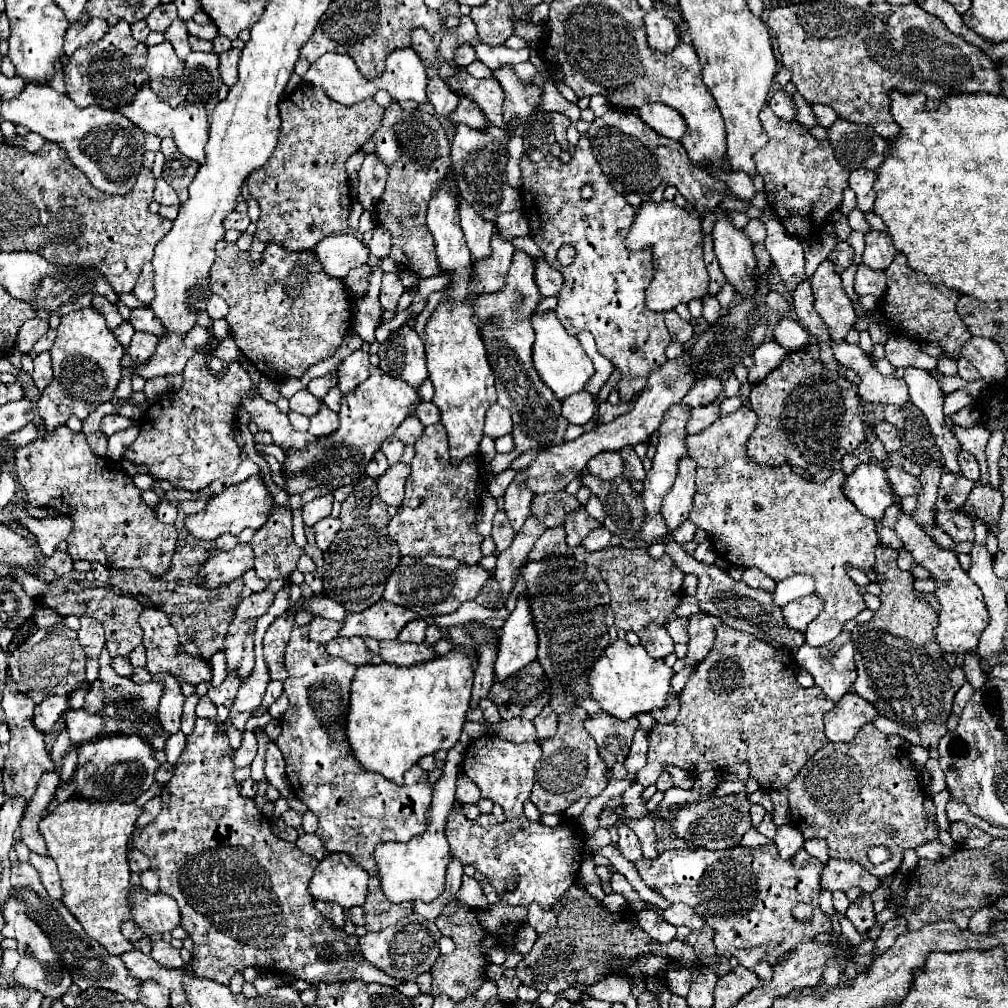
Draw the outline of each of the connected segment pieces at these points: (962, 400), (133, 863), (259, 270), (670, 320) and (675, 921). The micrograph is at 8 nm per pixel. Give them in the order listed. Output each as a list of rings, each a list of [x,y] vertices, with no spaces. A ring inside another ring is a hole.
[[[962,390],[945,396],[945,406],[943,406],[943,412],[945,412],[945,424],[949,424],[949,430],[953,430],[953,428],[957,426],[957,424],[953,422],[953,414],[971,402],[972,400],[969,394]]]
[[[129,848],[129,866],[133,872],[143,872],[149,868],[149,860],[135,848]]]
[[[221,240],[217,244],[217,256],[215,256],[215,262],[209,270],[209,284],[211,284],[211,292],[221,296],[227,306],[229,306],[229,314],[225,316],[227,324],[229,324],[229,330],[231,330],[231,336],[235,340],[235,344],[239,346],[239,350],[243,352],[243,356],[265,376],[269,378],[275,378],[275,380],[281,380],[281,378],[289,378],[289,376],[295,376],[295,378],[301,378],[305,374],[305,370],[321,360],[327,360],[329,356],[335,354],[335,350],[341,346],[341,340],[345,336],[345,332],[351,328],[351,304],[349,304],[349,296],[343,288],[343,282],[337,280],[337,278],[329,278],[323,270],[321,270],[321,264],[315,260],[315,256],[311,254],[311,250],[301,250],[301,252],[289,252],[277,244],[267,244],[267,248],[263,250],[263,258],[261,258],[261,264],[259,266],[253,266],[249,264],[249,252],[243,252],[237,248],[237,244],[231,244],[231,242],[225,242]]]
[[[665,312],[665,324],[673,342],[687,344],[693,338],[693,326],[677,316],[677,312]]]
[[[671,904],[669,908],[661,910],[661,916],[673,926],[687,926],[691,930],[699,930],[705,926],[705,922],[685,904]]]

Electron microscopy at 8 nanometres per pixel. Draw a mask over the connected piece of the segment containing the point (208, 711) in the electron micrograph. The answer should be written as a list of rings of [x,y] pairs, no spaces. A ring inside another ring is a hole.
[[[203,696],[197,704],[197,716],[203,716],[203,718],[213,718],[217,720],[217,708],[213,702],[209,702],[207,696]]]

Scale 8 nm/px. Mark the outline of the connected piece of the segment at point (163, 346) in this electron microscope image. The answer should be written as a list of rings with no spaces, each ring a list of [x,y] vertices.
[[[195,326],[185,336],[185,340],[179,334],[169,334],[159,340],[155,354],[147,362],[131,368],[131,374],[133,376],[137,374],[145,380],[151,380],[157,376],[167,376],[167,374],[183,374],[187,360],[193,358],[193,354],[197,354],[197,350],[205,348],[207,336],[209,336],[209,330],[201,328],[201,326]]]

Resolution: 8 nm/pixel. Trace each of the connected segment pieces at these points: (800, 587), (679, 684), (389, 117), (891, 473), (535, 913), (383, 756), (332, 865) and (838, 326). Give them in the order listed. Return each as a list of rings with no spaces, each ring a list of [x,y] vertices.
[[[797,574],[797,576],[791,576],[791,578],[783,580],[783,582],[779,582],[777,584],[777,592],[773,594],[773,598],[775,598],[777,606],[785,606],[787,602],[791,602],[795,598],[801,598],[801,596],[811,594],[813,590],[815,590],[813,578]]]
[[[685,666],[681,672],[677,672],[677,674],[673,676],[673,682],[671,682],[671,684],[673,684],[673,690],[675,690],[677,694],[683,690],[683,686],[685,686],[689,674],[693,672],[693,668],[695,668],[695,666]]]
[[[393,102],[385,110],[379,130],[373,134],[373,142],[377,146],[375,154],[389,168],[385,192],[375,206],[377,224],[391,234],[391,252],[387,258],[401,266],[401,270],[415,272],[419,278],[437,276],[441,274],[441,266],[437,262],[433,236],[425,224],[425,214],[431,192],[451,166],[445,130],[433,114],[425,114],[421,110],[403,110],[397,102]]]
[[[887,466],[885,468],[891,490],[897,496],[915,496],[921,490],[921,484],[915,476],[911,476],[909,472],[905,472],[901,466]]]
[[[531,904],[527,910],[527,926],[531,926],[537,934],[543,934],[545,930],[553,928],[557,924],[557,918],[553,914],[553,910],[543,910],[537,904]]]
[[[453,648],[445,656],[433,658],[433,662],[421,662],[421,666],[393,666],[393,664],[369,664],[359,666],[351,682],[351,704],[347,714],[347,738],[355,758],[365,770],[383,774],[385,778],[403,784],[403,772],[411,768],[421,756],[435,750],[449,750],[457,744],[465,714],[469,710],[473,686],[473,660],[459,648]]]
[[[327,854],[309,884],[313,898],[335,902],[341,908],[365,904],[369,874],[349,854]]]
[[[823,260],[819,264],[815,274],[811,276],[811,286],[817,314],[829,326],[831,340],[841,342],[855,322],[855,310],[831,260]]]

